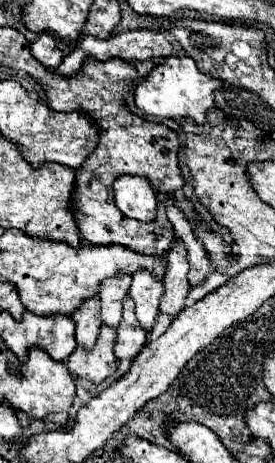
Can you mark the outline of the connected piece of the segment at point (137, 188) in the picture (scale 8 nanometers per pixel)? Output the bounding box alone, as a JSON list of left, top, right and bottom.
[113,175,157,221]

